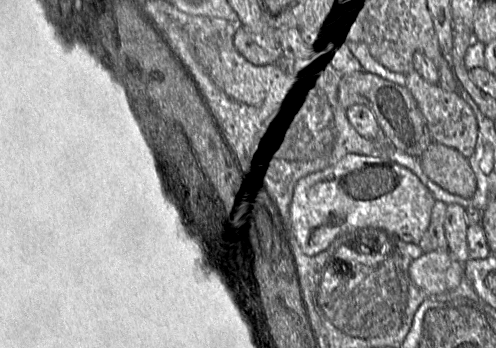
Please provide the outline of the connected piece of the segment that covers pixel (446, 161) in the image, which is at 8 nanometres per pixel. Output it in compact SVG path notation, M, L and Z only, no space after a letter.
M433 142L420 157L426 176L447 192L472 198L477 180L469 160L454 148Z

